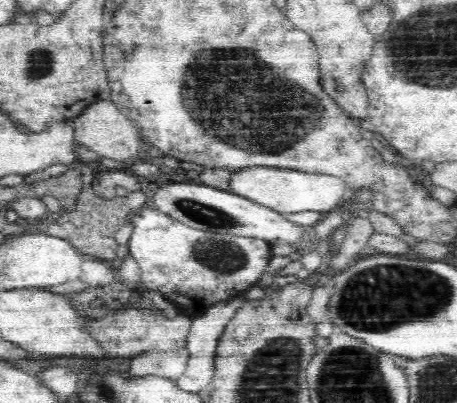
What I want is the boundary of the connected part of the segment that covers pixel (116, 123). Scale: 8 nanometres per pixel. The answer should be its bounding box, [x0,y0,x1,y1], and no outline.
[73,98,141,162]

